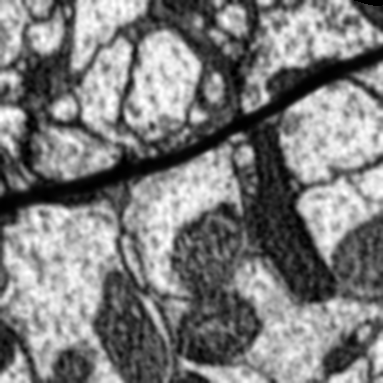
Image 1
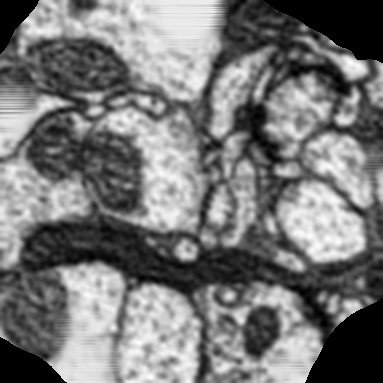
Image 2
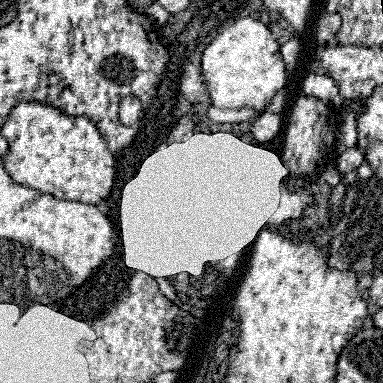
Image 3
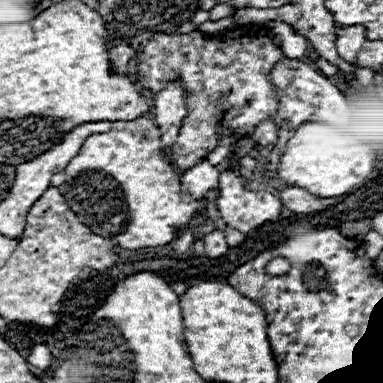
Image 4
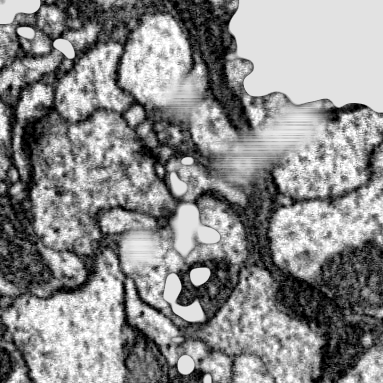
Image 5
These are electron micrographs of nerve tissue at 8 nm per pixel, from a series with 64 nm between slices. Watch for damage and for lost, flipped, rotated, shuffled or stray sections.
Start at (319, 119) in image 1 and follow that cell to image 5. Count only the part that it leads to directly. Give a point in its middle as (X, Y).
(332, 157)

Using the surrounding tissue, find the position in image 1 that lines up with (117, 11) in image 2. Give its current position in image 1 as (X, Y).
(66, 334)

